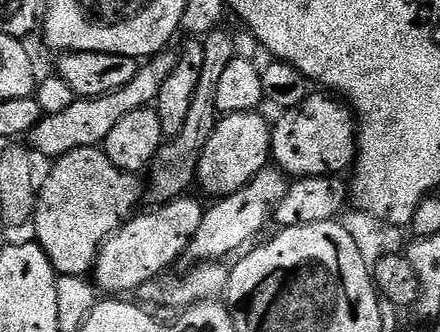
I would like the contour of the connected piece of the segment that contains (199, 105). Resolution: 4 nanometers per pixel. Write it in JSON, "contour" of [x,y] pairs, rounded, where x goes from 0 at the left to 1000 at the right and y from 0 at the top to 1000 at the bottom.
{"contour":[[[514,87],[477,93],[459,120],[466,148],[466,196],[457,196],[457,244],[448,256],[448,280],[430,322],[430,352],[420,352],[420,377],[407,407],[386,425],[373,428],[359,467],[343,491],[339,530],[343,554],[332,554],[330,599],[343,617],[391,611],[395,599],[418,596],[425,575],[445,548],[452,521],[452,458],[466,449],[475,413],[489,398],[489,377],[502,355],[502,337],[493,328],[493,268],[502,256],[502,232],[511,232],[511,208],[520,184],[539,172],[534,151],[534,105]]]}

